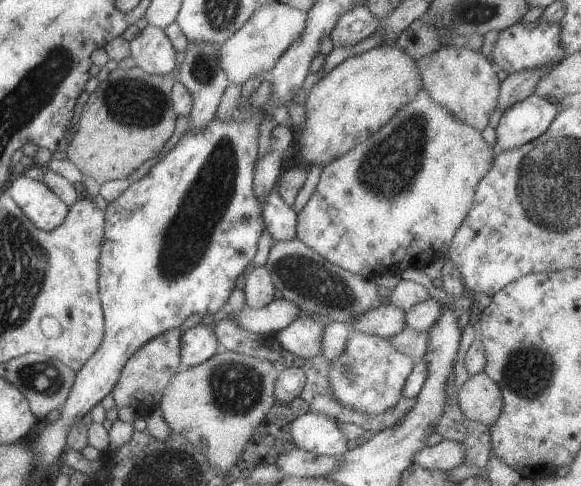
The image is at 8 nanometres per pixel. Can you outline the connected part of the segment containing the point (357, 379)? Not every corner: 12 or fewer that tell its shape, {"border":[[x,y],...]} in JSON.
{"border":[[350,330],[331,393],[377,415],[415,399],[427,364]]}

